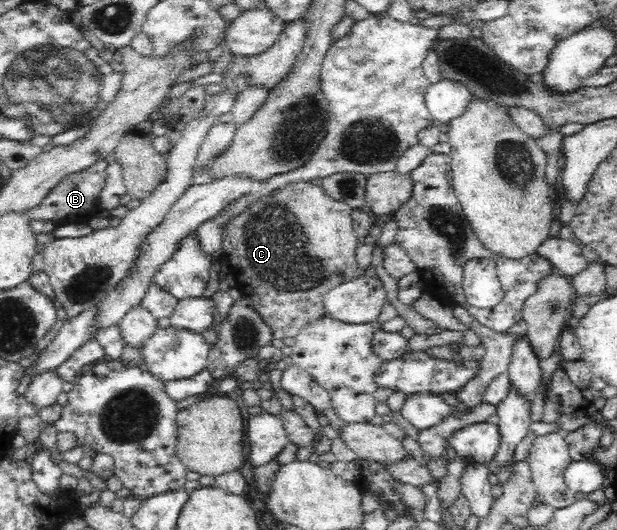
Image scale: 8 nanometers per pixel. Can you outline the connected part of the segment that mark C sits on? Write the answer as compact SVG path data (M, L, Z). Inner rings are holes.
M310 181L297 182L260 199L246 212L231 218L224 229L220 261L228 261L228 276L235 279L235 286L243 296L253 300L255 311L271 327L273 338L296 337L306 324L324 318L326 294L338 284L354 278L356 250L360 245L353 230L353 210L345 202L327 197L322 186L315 186Z

